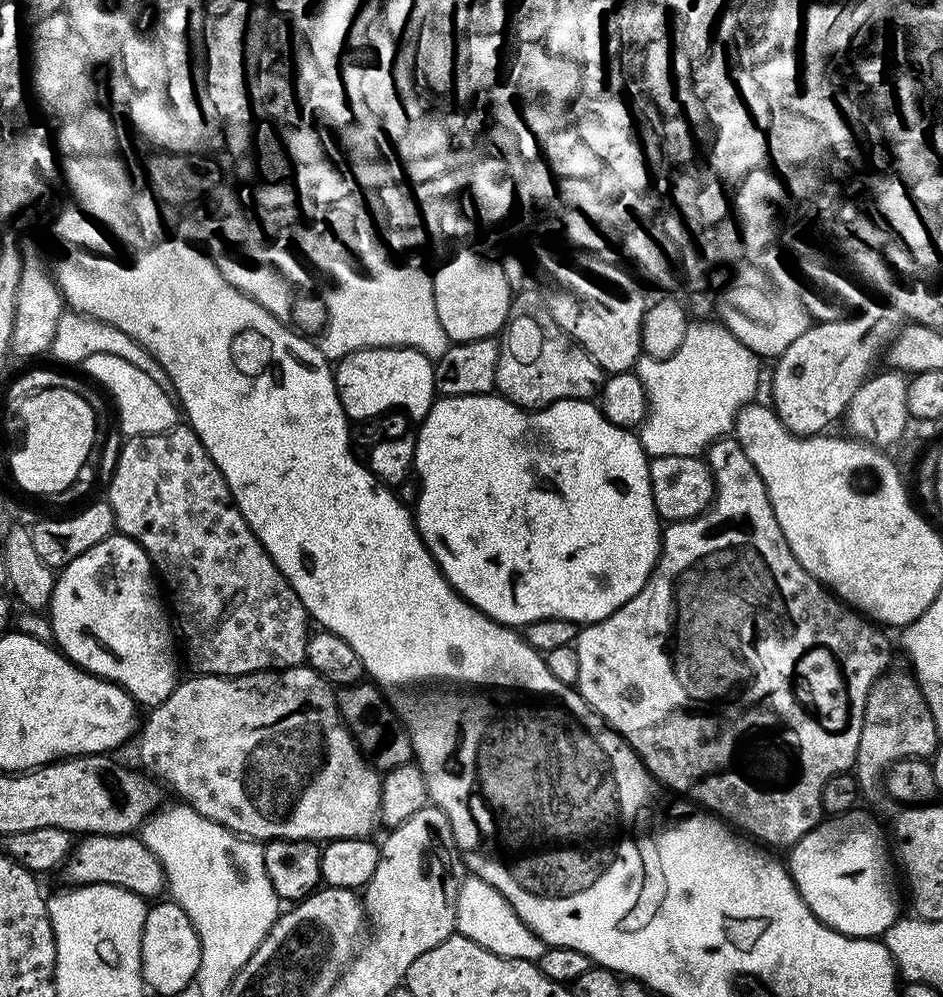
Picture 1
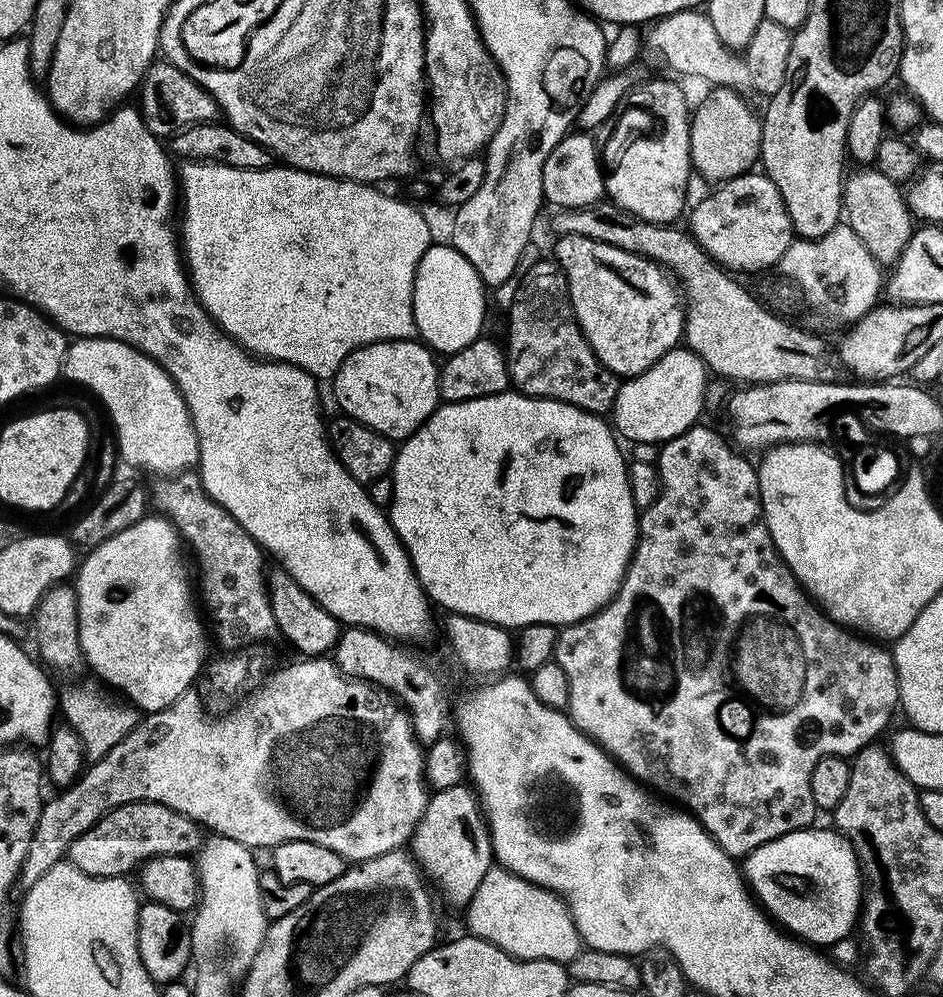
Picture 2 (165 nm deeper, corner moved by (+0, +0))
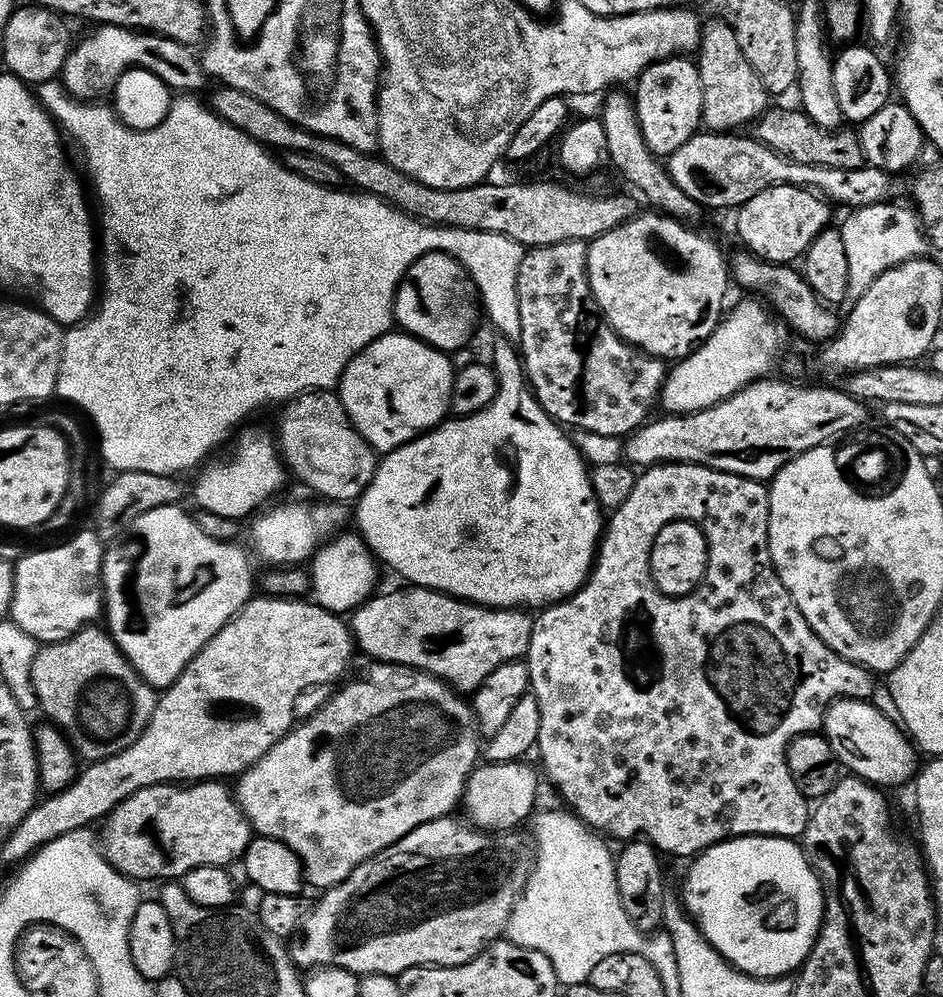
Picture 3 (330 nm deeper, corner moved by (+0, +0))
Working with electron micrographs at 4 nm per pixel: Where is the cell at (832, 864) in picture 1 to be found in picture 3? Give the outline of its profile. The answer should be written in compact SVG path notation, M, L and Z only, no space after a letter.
M734 836L710 846L689 864L692 865L688 868L688 877L685 878L684 890L682 889L683 906L718 955L724 957L733 968L750 976L787 977L799 969L808 957L808 951L814 946L816 936L820 933L820 924L824 921L824 888L820 885L820 877L804 857L803 847L795 839L786 836Z

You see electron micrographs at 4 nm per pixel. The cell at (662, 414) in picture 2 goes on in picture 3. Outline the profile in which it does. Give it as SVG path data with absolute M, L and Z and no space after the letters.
M744 299L748 300L742 301L732 313L729 311L702 344L667 369L658 397L659 403L664 403L665 413L683 414L709 408L771 373L768 371L780 348L781 325L759 299Z

